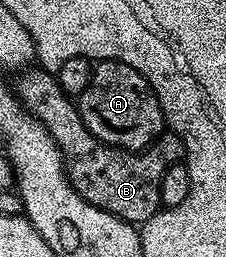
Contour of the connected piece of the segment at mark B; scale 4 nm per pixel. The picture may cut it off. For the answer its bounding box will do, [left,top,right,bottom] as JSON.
[17,70,184,226]

